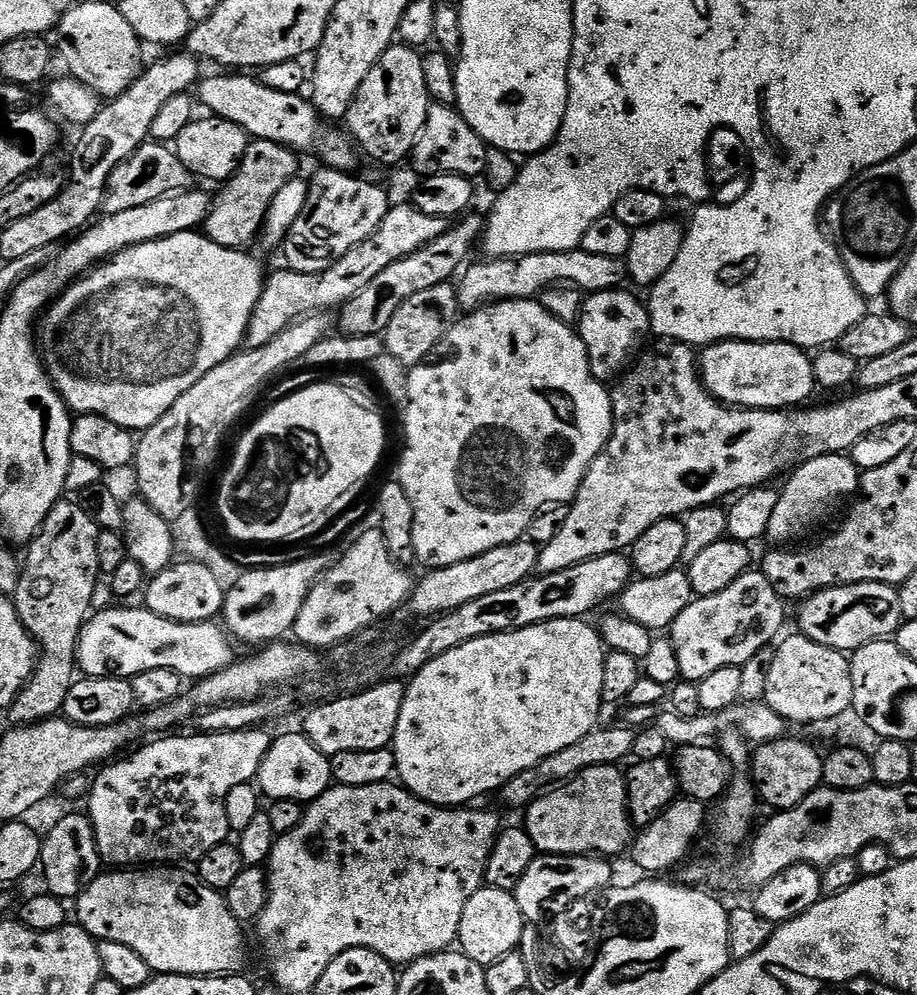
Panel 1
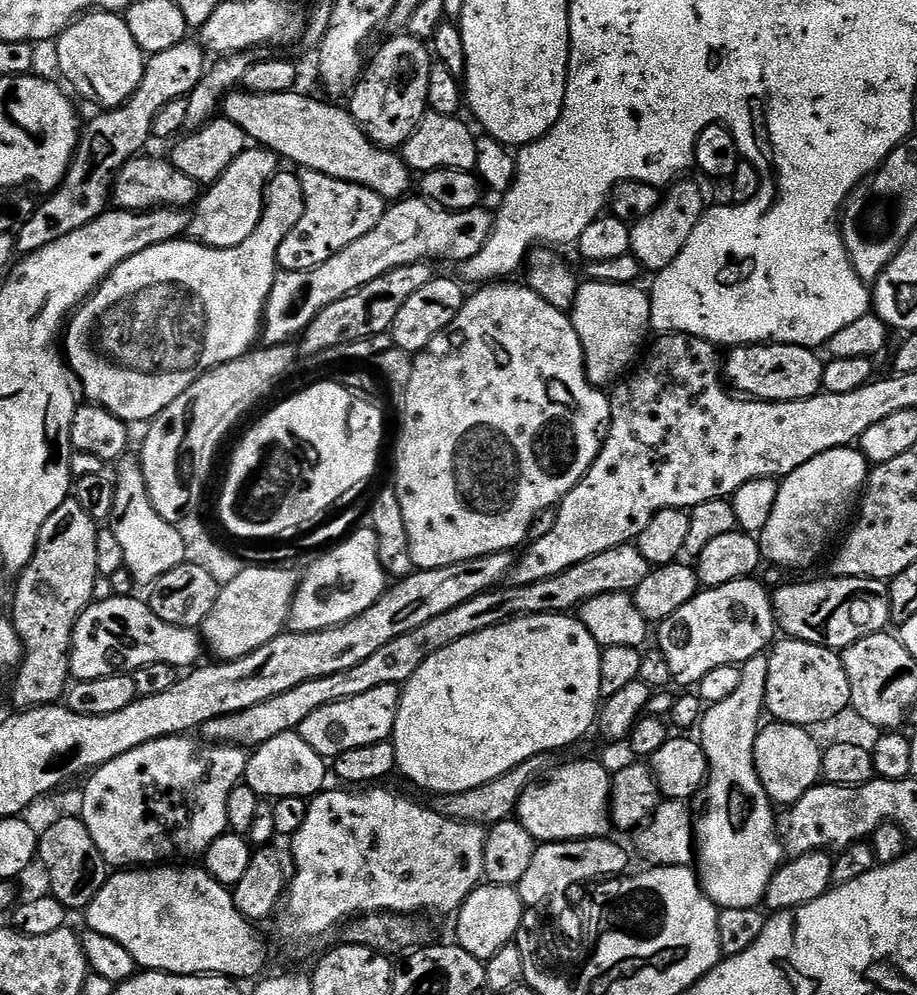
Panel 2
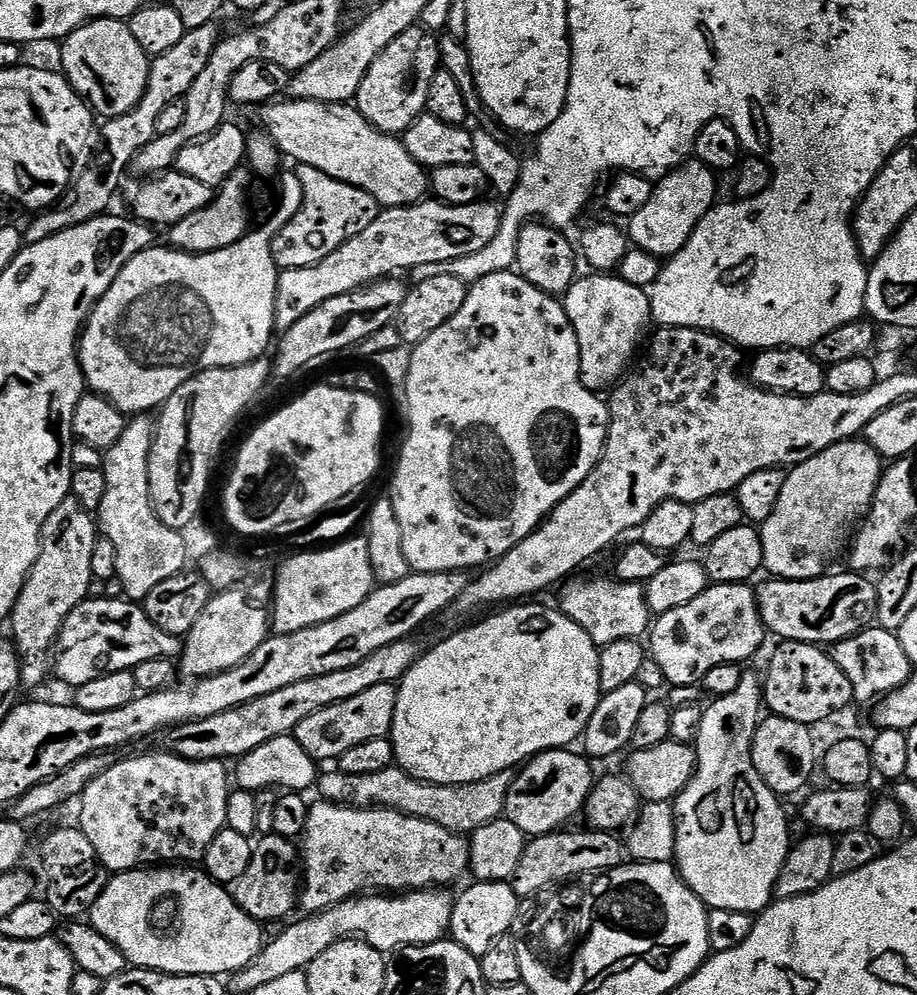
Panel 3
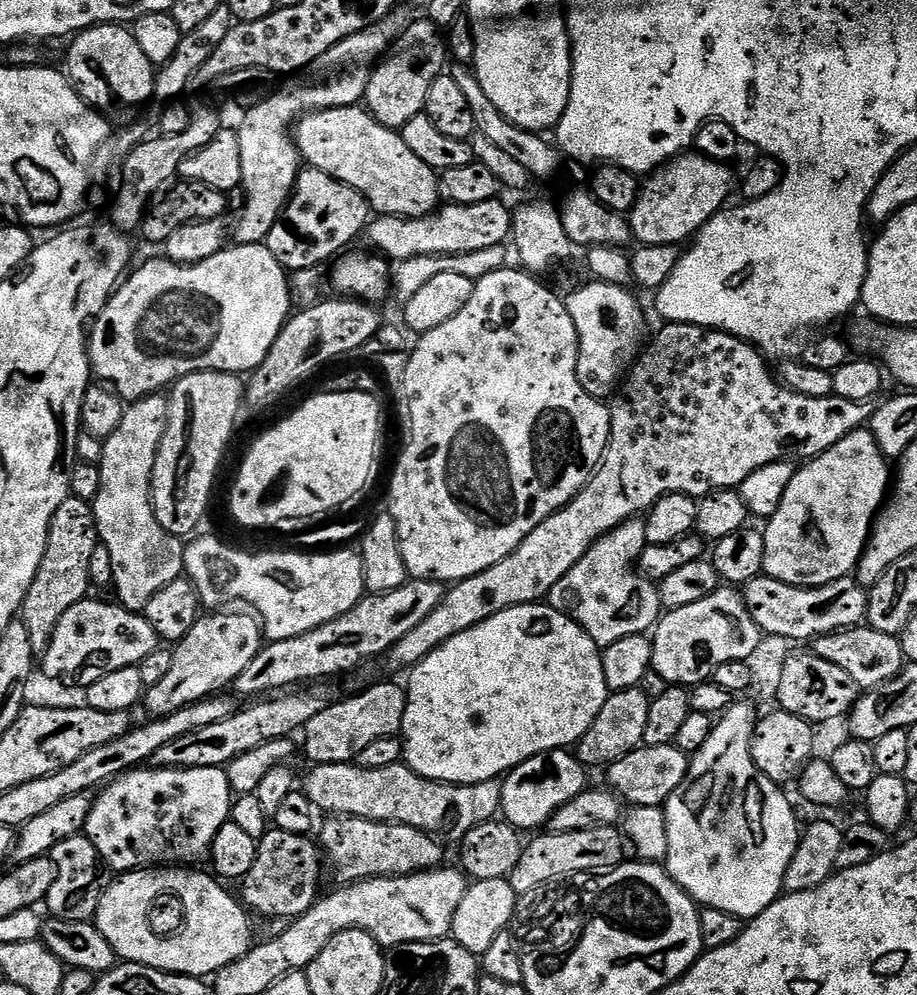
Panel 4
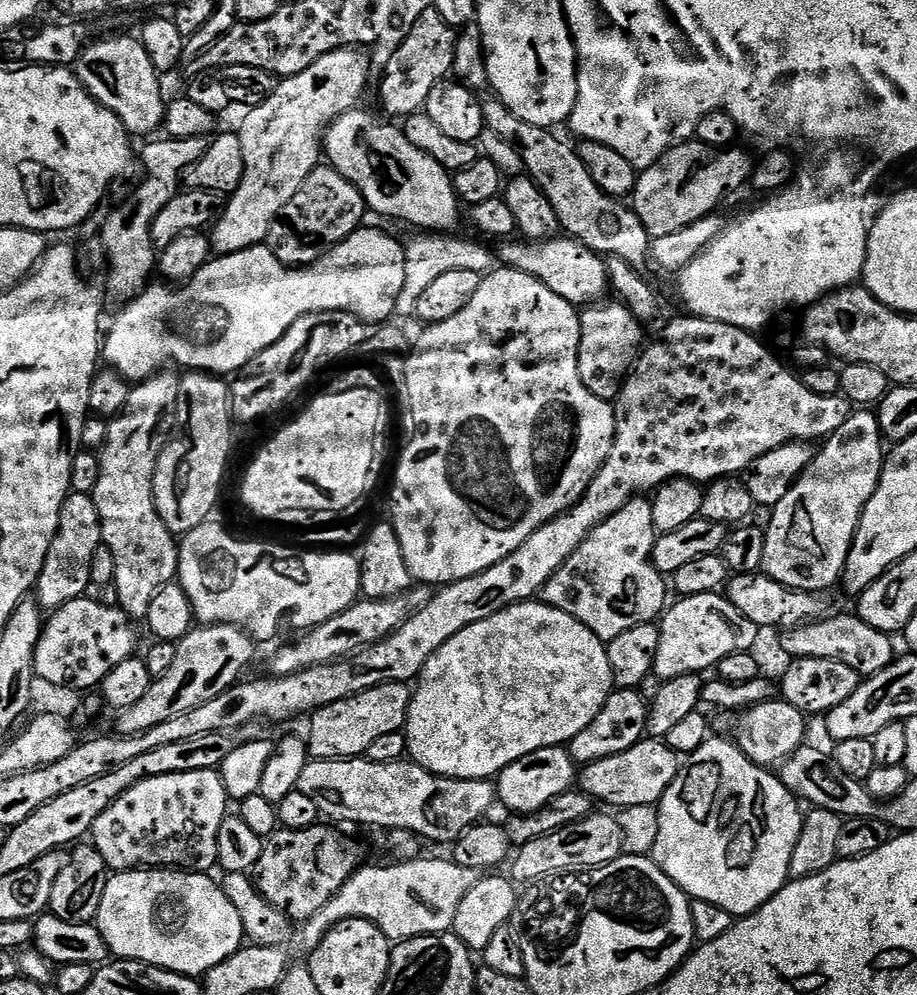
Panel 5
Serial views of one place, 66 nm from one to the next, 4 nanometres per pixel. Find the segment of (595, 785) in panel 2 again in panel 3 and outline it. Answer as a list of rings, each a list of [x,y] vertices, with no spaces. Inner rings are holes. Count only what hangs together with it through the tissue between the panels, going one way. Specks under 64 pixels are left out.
[[[551,748],[549,752],[539,752],[515,773],[506,798],[504,816],[514,822],[525,836],[531,838],[559,832],[567,825],[564,824],[567,820],[575,816],[577,819],[583,813],[594,785],[593,761],[579,751],[572,751],[576,750]]]

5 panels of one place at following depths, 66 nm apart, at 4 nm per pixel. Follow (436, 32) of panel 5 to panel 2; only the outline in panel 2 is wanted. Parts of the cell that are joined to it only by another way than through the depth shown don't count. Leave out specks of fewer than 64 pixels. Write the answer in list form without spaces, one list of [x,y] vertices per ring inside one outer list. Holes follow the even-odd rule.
[[[396,34],[376,53],[371,53],[356,87],[350,93],[350,111],[365,134],[379,148],[399,149],[414,134],[425,112],[429,111],[428,87],[433,53],[423,40],[407,34]]]

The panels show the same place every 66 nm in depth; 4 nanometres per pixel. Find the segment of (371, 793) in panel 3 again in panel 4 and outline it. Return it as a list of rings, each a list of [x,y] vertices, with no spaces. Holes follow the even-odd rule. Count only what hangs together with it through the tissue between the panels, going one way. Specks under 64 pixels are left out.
[[[354,762],[318,764],[309,769],[308,777],[302,780],[302,791],[310,798],[313,808],[321,813],[329,812],[327,815],[332,818],[353,816],[414,826],[414,830],[427,832],[441,842],[459,842],[474,826],[497,819],[502,802],[499,779],[477,784],[447,784],[422,778],[403,762],[382,766],[382,770],[366,770]]]

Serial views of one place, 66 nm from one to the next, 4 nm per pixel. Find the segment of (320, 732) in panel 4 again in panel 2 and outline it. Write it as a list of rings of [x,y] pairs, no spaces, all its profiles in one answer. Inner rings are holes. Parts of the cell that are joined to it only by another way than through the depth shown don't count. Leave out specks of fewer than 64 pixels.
[[[399,684],[378,686],[378,690],[366,690],[366,694],[358,694],[358,698],[346,698],[342,702],[322,706],[322,710],[314,710],[314,714],[310,714],[310,718],[306,718],[298,729],[302,742],[320,756],[335,758],[346,750],[358,750],[358,746],[388,740],[398,718],[401,691]]]

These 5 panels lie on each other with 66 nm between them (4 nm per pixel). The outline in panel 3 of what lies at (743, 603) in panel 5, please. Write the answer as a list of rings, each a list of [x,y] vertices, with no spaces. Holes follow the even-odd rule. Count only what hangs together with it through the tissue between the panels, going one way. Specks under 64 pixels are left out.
[[[843,570],[837,576],[825,574],[813,580],[781,580],[779,578],[768,578],[761,588],[755,589],[756,605],[760,611],[760,617],[765,629],[781,641],[793,640],[803,644],[814,644],[817,646],[831,646],[842,642],[846,638],[856,636],[865,628],[876,624],[876,611],[878,610],[877,585],[872,584],[867,575],[851,570]]]

